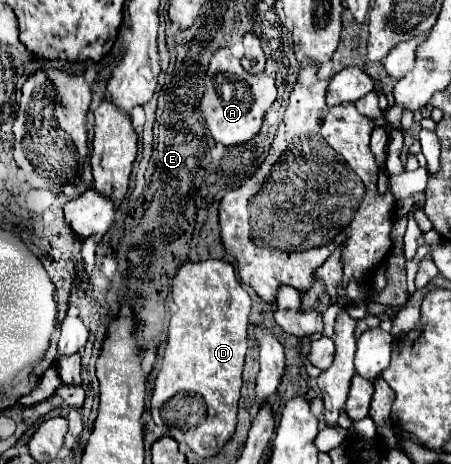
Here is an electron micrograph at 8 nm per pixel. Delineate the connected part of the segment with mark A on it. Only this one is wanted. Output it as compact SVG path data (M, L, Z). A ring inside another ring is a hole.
M254 34L244 36L244 58L240 60L232 56L230 48L220 48L210 60L210 68L206 72L206 92L200 102L200 108L206 116L208 130L212 138L224 146L236 146L252 140L264 122L264 114L276 100L276 86L272 78L262 76L264 70L264 52L260 48L260 40ZM260 74L260 76L252 76Z

